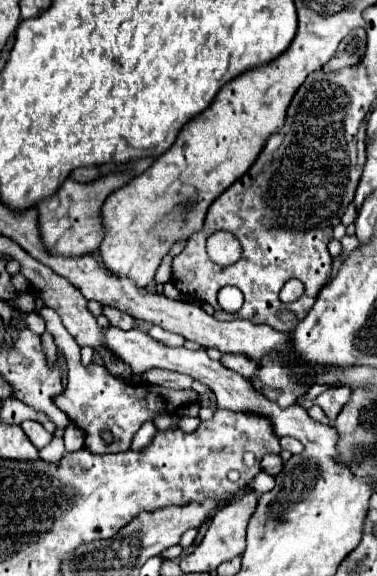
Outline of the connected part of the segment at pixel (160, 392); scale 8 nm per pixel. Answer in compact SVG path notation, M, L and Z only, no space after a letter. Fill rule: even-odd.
M43 307L39 311L39 315L45 319L47 331L53 335L55 345L63 353L65 363L67 363L67 389L63 391L61 397L55 399L55 405L59 409L63 409L63 413L69 417L69 421L73 421L79 429L85 431L85 447L91 453L127 451L133 435L145 421L153 421L161 413L175 413L183 405L189 405L189 403L201 403L201 395L193 389L175 391L175 389L151 385L147 381L131 383L131 381L113 377L104 366L97 365L97 363L81 365L79 345L73 341L73 337L63 327L59 315L49 307ZM105 431L109 431L113 435L111 443L103 441Z

